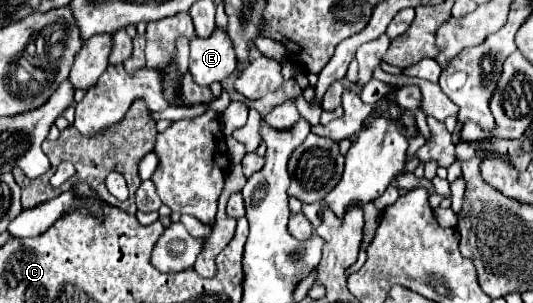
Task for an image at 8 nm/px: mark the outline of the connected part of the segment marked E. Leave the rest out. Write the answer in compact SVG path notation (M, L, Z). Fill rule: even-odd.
M215 28L211 38L193 38L189 72L199 86L225 80L237 68L237 56L233 42L223 28Z

